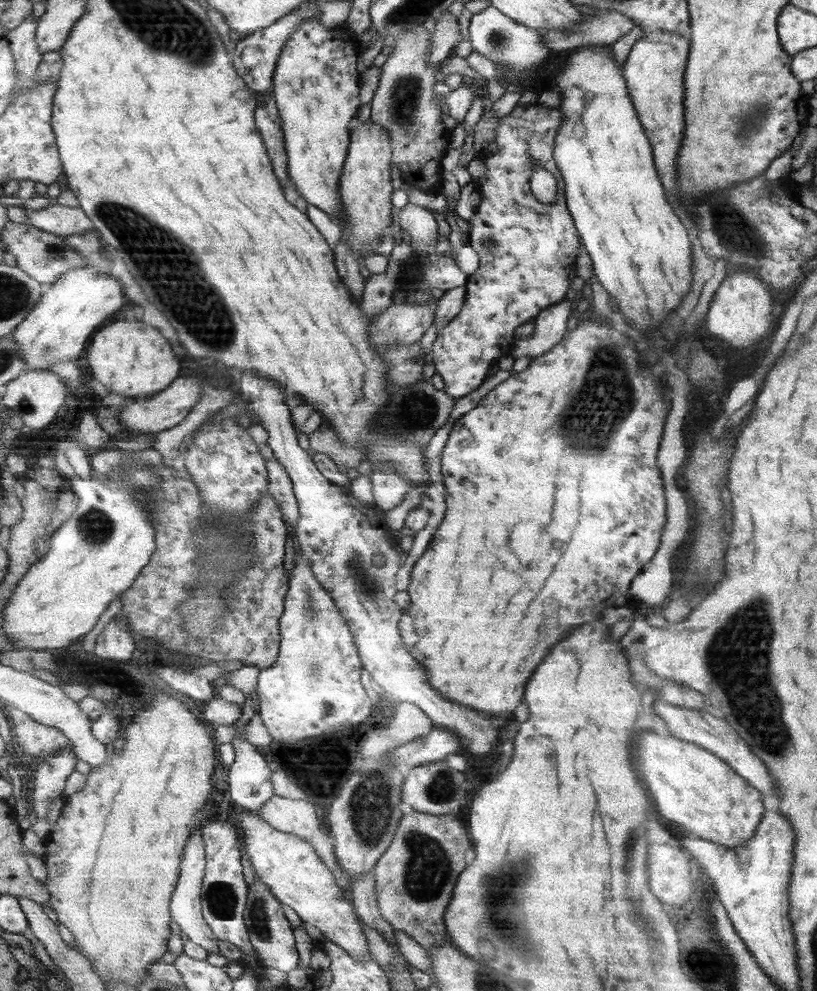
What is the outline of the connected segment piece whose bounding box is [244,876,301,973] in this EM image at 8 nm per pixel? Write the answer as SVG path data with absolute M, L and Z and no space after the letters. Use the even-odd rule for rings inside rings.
M255 876L254 881L250 884L250 893L248 896L244 919L250 932L249 938L255 948L258 956L261 956L264 964L268 968L275 968L282 972L292 972L301 966L300 952L297 951L296 934L291 922L287 920L281 901L273 891L264 882L261 882Z

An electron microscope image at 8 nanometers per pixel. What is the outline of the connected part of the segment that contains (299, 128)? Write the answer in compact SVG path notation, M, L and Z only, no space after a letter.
M321 16L307 19L305 23L297 26L298 29L291 35L281 52L274 74L274 94L277 106L281 110L286 148L290 158L289 174L307 203L321 209L341 224L344 218L344 202L340 193L340 180L352 142L351 125L362 106L359 100L361 80L357 64L364 49L360 38L352 34L347 27L325 27L321 23Z

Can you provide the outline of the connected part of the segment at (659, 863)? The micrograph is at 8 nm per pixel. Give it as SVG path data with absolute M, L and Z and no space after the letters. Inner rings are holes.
M651 844L648 858L653 894L665 904L680 907L693 896L691 860L681 849L670 844Z

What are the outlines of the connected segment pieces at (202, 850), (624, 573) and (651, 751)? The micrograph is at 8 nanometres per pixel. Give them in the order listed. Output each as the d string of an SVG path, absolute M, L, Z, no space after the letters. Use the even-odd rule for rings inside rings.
M199 828L192 832L189 837L189 842L186 842L187 846L184 850L184 856L182 858L180 868L180 880L177 883L177 888L172 896L172 903L170 904L170 910L172 911L173 921L178 924L181 931L185 933L188 940L199 944L202 948L207 950L208 954L221 954L219 949L219 938L212 931L212 928L205 920L202 911L202 890L204 885L204 878L206 877L206 844L203 838L202 829Z
M585 315L575 329L567 331L564 340L557 346L543 356L532 359L527 370L518 373L512 370L509 378L491 390L477 408L464 414L453 424L439 459L446 489L445 517L432 536L425 553L416 561L410 572L410 584L406 592L410 595L413 606L404 610L405 616L409 618L401 620L401 636L405 638L405 646L409 646L409 652L427 668L427 672L431 674L429 682L433 688L439 690L451 702L474 708L486 716L512 720L513 712L519 708L524 698L529 678L551 650L543 648L543 644L547 642L549 646L549 640L557 642L565 638L565 632L569 632L575 626L601 620L599 612L611 608L613 602L625 596L633 584L633 579L658 553L668 521L664 479L661 478L660 468L657 466L657 454L667 420L667 402L663 396L667 384L663 380L655 380L655 376L649 370L645 370L645 374L639 372L643 372L643 368L639 366L639 352L633 350L629 336L621 334L609 324L590 320ZM519 526L531 526L539 532L519 534Z
M644 730L643 736L639 736L638 748L641 772L645 774L645 782L649 782L653 802L656 802L658 808L655 813L660 814L664 821L682 825L686 832L695 834L697 838L727 848L742 846L754 836L765 811L759 791L741 778L728 763L694 742L687 742L672 734L659 736L652 730Z

